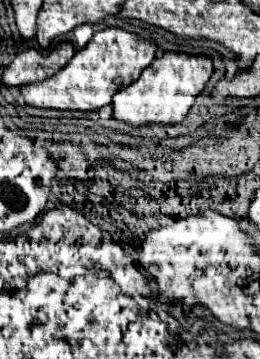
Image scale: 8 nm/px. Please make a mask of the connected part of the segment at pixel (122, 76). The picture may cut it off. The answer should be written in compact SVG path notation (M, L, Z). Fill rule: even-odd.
M106 27L104 31L94 33L88 45L70 59L70 63L58 71L54 77L32 83L20 89L26 105L42 109L60 109L60 111L96 111L112 103L114 93L122 87L134 83L140 73L152 63L156 45L146 39L136 37L118 27Z

